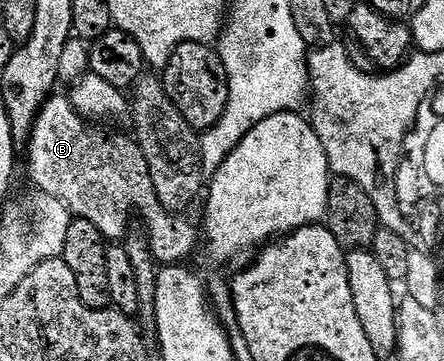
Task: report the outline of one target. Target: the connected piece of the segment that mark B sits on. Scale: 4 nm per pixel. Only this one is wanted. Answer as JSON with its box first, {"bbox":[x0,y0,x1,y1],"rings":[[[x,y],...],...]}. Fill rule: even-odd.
{"bbox":[26,94,198,262],"rings":[[[65,94],[57,95],[42,104],[26,147],[30,147],[26,167],[39,192],[62,202],[71,216],[92,221],[106,241],[121,240],[127,234],[130,215],[138,214],[146,222],[144,237],[155,262],[183,262],[183,257],[193,251],[196,237],[198,241],[197,228],[195,231],[181,214],[167,211],[156,197],[148,163],[137,142],[129,134],[102,135],[101,126],[91,125],[79,116]]]}

